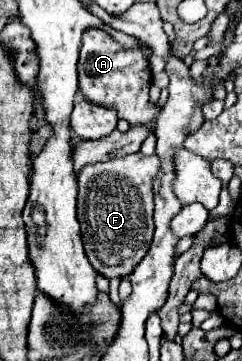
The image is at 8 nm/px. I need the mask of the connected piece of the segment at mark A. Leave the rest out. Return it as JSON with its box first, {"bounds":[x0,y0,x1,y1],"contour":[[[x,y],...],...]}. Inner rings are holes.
{"bounds":[78,28,158,126],"contour":[[[88,28],[82,38],[80,62],[78,62],[78,80],[84,98],[92,100],[98,106],[114,108],[118,118],[126,120],[130,126],[150,126],[158,114],[158,108],[150,104],[148,88],[152,82],[150,64],[140,50],[126,48],[118,44],[108,32],[100,28]]]}

